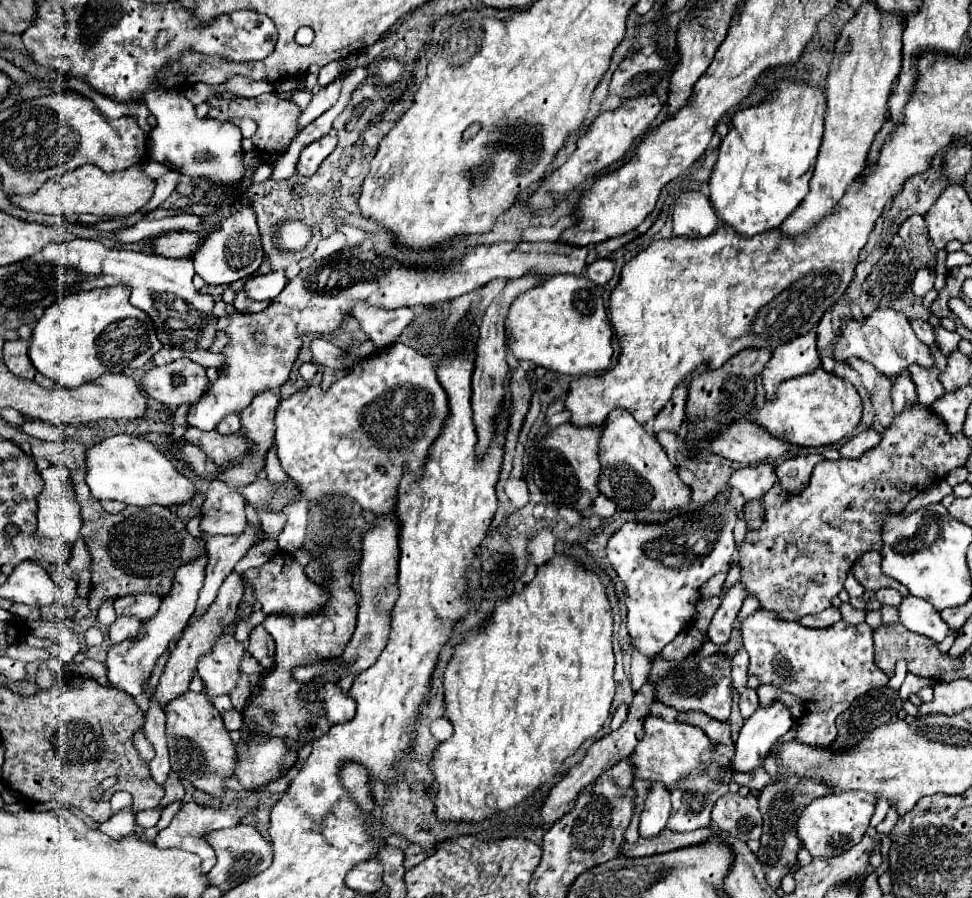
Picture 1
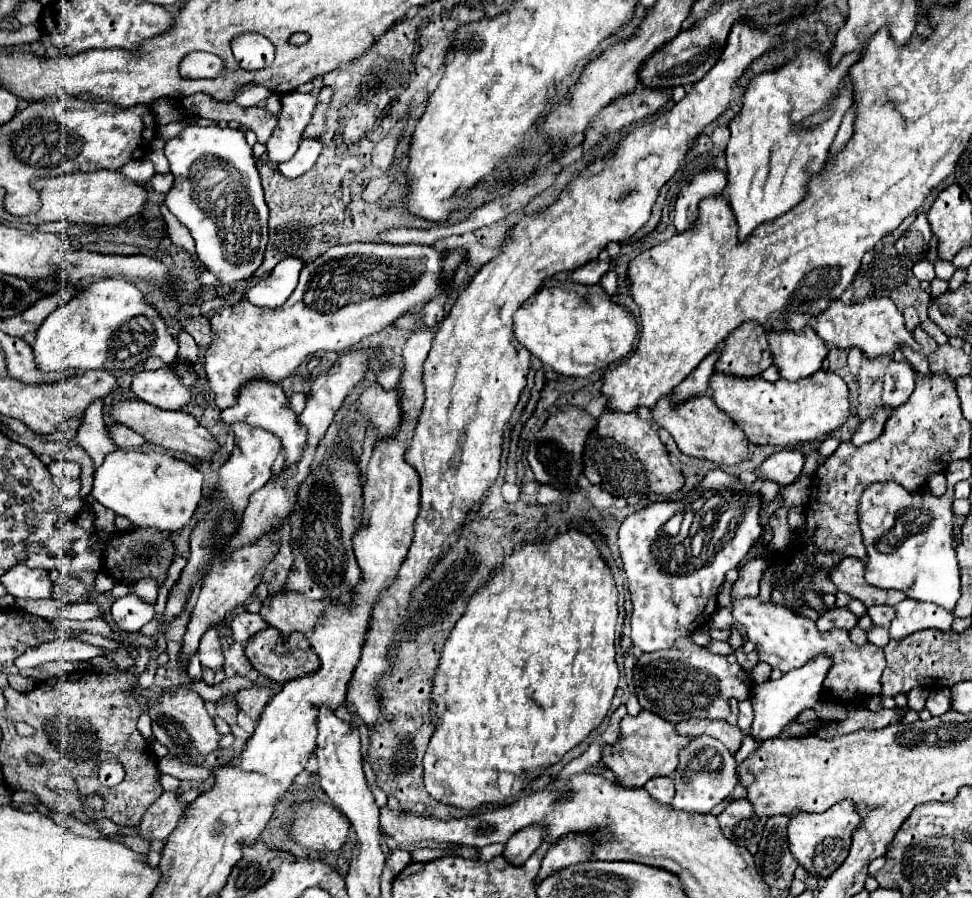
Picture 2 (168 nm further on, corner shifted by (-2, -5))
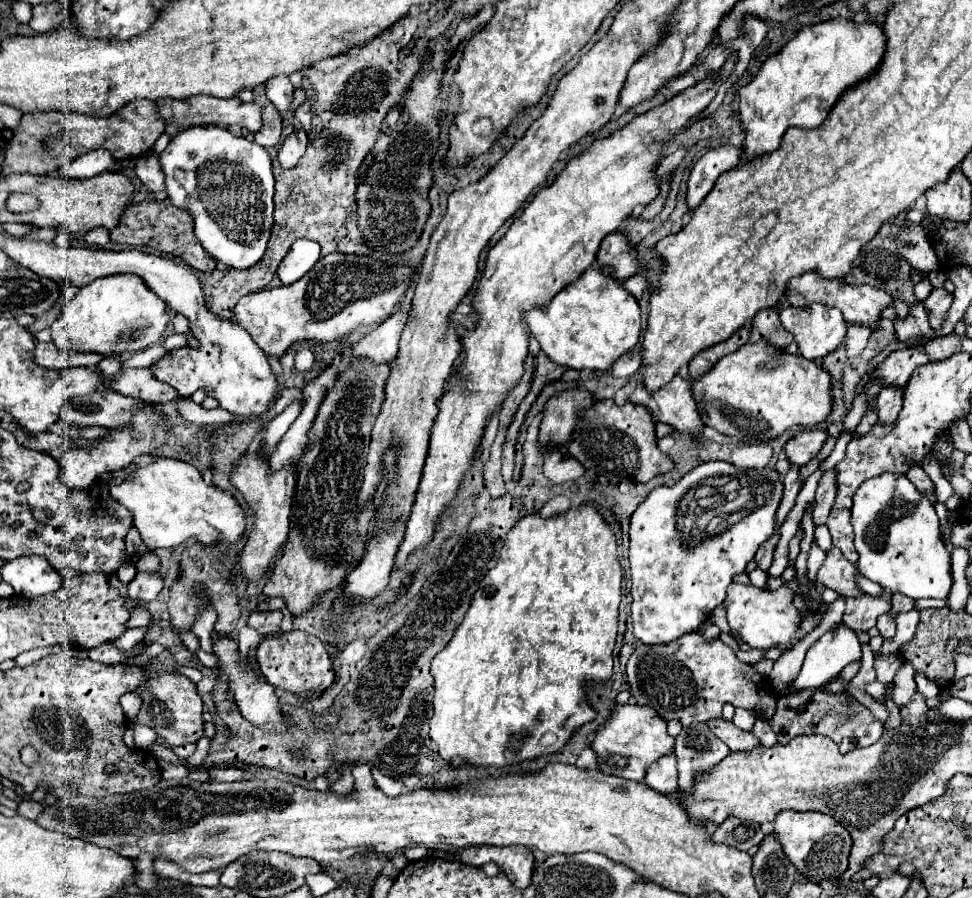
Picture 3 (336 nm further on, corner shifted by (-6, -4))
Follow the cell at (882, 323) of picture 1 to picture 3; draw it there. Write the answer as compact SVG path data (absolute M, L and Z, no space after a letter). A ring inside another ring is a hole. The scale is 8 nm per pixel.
M807 272L807 274L791 280L791 284L787 288L787 300L791 306L801 306L805 300L805 302L819 302L819 304L825 304L831 308L839 308L843 314L843 320L847 324L861 324L861 326L869 326L871 330L879 328L879 322L883 318L881 312L893 304L891 294L887 294L879 288L871 288L867 284L851 286L841 280L827 280L827 278L821 278L817 272Z

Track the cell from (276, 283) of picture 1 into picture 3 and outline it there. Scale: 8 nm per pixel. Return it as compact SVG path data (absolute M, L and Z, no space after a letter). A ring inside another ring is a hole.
M297 240L279 264L277 274L281 284L289 286L289 284L295 284L295 280L301 280L301 276L305 276L319 260L319 250L321 248L317 242Z

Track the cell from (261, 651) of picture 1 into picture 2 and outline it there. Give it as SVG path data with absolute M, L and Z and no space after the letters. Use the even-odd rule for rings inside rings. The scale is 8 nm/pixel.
M267 627L265 631L255 633L245 645L245 653L249 663L267 679L275 683L287 683L293 677L303 677L307 673L313 673L319 667L319 657L315 657L315 651L311 649L311 643L303 633L293 633L287 639L273 627Z

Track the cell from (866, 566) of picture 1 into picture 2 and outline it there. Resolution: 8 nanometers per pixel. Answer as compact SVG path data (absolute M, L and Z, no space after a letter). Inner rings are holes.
M845 557L835 569L831 569L829 579L835 583L835 587L853 599L859 599L867 607L871 605L897 605L899 601L905 599L901 591L887 591L887 589L877 589L873 585L867 585L865 577L865 563L855 557Z

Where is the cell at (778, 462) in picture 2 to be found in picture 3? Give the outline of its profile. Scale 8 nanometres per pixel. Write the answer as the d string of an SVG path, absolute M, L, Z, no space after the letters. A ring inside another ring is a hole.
M805 430L785 444L783 456L789 460L791 466L805 466L821 450L825 440L825 430Z

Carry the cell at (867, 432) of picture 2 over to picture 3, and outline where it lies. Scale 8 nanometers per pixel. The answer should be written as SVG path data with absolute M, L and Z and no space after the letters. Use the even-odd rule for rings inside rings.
M883 388L879 392L879 396L875 398L879 424L891 424L897 418L901 410L901 398L903 398L903 392L899 392L897 388Z

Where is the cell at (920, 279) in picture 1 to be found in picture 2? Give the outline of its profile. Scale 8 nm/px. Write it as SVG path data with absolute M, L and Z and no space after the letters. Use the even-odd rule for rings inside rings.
M933 261L915 263L913 275L915 275L919 281L931 281L931 279L935 279L935 265L933 265Z

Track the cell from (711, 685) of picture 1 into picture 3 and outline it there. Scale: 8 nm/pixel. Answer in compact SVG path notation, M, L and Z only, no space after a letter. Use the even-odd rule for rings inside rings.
M697 632L681 636L675 644L663 644L663 648L639 644L627 662L627 682L637 704L647 704L663 720L679 720L683 726L719 718L725 702L755 710L759 716L775 714L775 698L761 686L755 668L737 660L721 640L709 644Z

